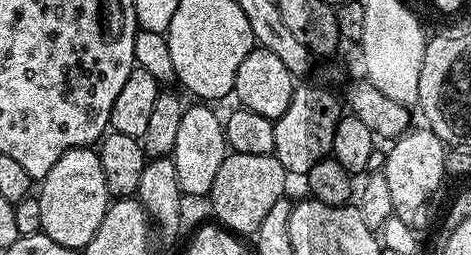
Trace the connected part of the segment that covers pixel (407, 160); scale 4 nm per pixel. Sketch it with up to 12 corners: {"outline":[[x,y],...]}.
{"outline":[[427,126],[385,152],[393,216],[429,224],[447,145]]}

